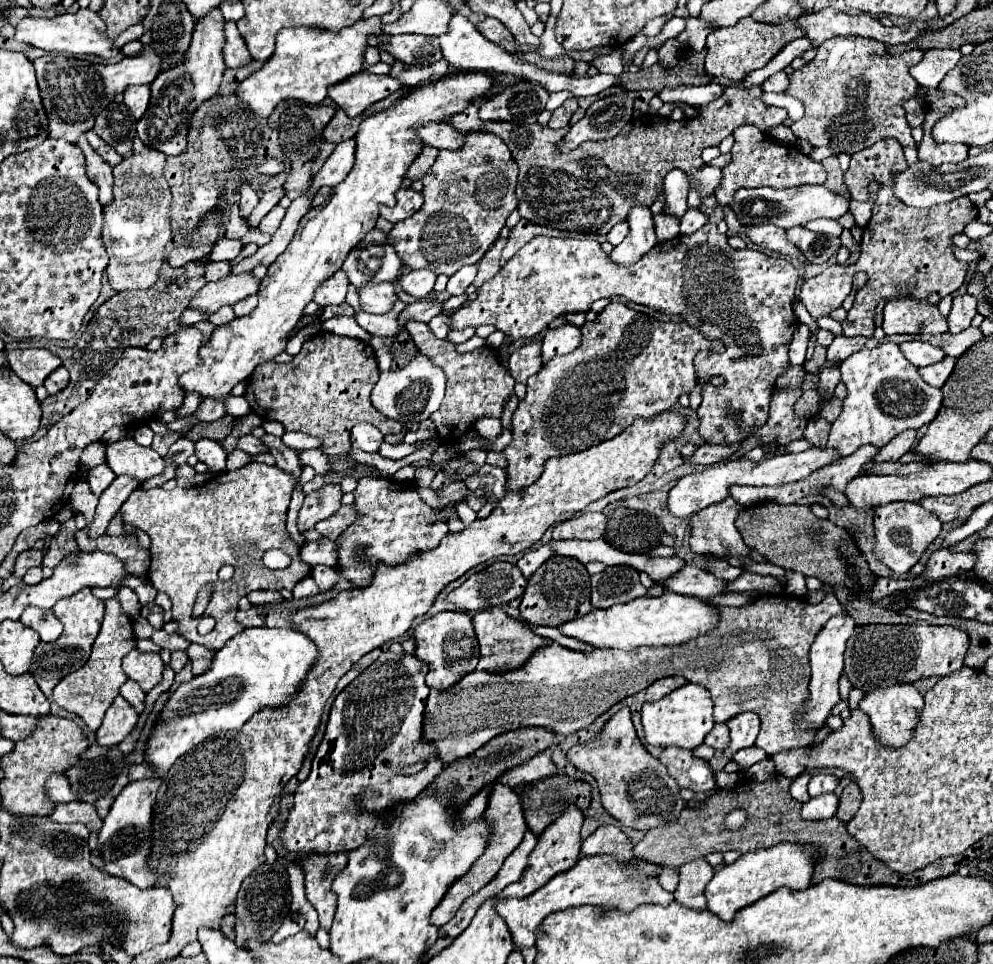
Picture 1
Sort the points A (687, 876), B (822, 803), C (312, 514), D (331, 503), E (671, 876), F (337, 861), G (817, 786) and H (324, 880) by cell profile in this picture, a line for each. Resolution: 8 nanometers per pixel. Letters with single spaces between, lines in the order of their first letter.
A
B
C D
E
F H
G

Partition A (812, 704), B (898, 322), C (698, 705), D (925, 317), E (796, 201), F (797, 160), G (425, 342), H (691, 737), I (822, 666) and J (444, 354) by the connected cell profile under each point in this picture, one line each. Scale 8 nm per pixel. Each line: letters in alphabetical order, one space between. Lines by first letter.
A I
B D
C H
E
F
G J

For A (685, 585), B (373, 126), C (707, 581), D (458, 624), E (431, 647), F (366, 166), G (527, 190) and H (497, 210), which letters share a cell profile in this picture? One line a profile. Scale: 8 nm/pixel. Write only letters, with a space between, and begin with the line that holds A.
A C
B F
D E
G
H

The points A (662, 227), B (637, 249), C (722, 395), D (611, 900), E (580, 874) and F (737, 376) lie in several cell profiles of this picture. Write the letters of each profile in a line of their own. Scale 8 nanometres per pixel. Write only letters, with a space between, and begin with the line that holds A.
A
B
C F
D E

